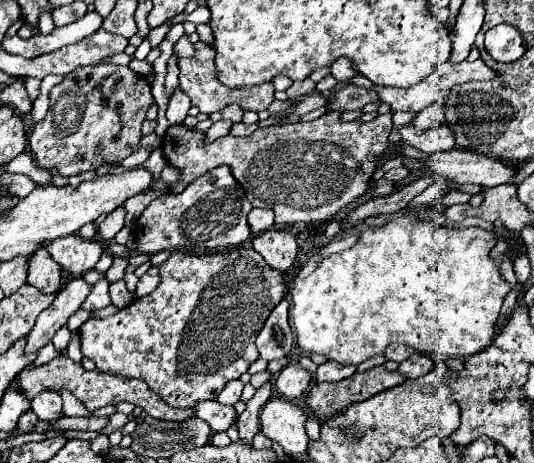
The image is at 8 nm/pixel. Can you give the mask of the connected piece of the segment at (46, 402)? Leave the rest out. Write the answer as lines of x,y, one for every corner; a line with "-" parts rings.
56,391
38,393
38,397
34,397
34,401
32,401
32,411
38,415
38,419
52,425
60,417
64,417
60,393
56,393

